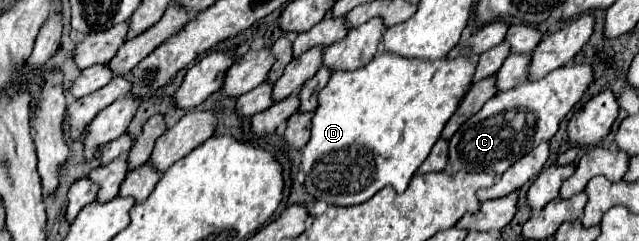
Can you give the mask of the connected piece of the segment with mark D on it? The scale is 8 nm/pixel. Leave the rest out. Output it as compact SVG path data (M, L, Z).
M383 52L359 70L335 72L317 96L319 104L311 118L311 138L301 148L301 172L305 174L303 184L307 194L329 206L357 206L375 196L383 186L393 186L395 192L403 192L439 140L459 100L465 96L475 62L477 56L425 62Z

